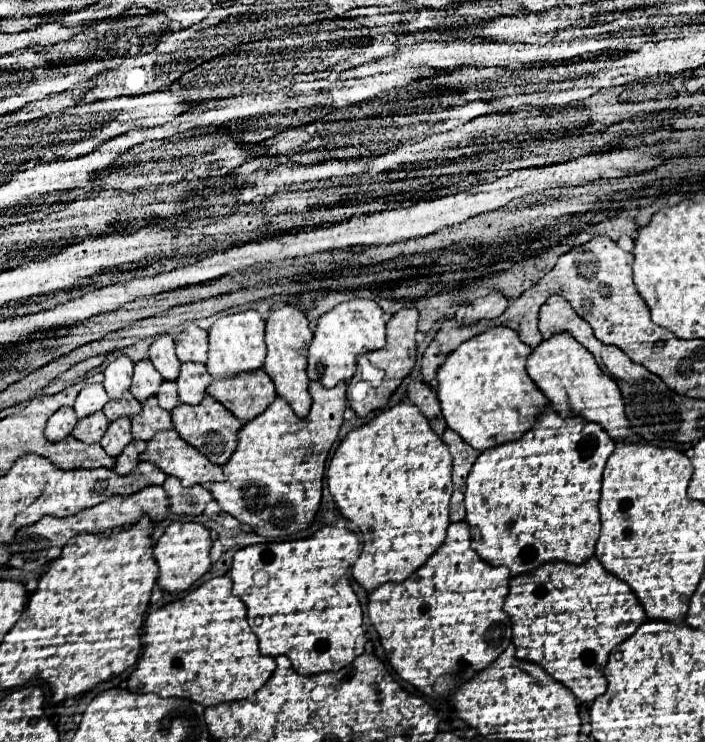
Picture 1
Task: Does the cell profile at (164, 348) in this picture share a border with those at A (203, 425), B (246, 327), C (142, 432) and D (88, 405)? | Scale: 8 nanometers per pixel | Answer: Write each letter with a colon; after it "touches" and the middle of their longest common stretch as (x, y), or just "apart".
A: apart
B: apart
C: apart
D: apart

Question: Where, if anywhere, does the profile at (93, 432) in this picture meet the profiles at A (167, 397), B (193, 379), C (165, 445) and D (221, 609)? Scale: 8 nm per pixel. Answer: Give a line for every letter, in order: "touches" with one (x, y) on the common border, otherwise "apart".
A: apart
B: apart
C: apart
D: apart

